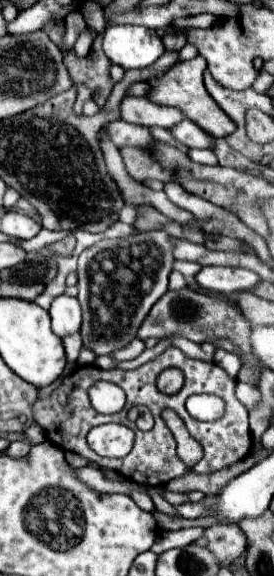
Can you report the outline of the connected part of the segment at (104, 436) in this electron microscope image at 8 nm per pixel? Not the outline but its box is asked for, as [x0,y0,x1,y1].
[88,425,134,457]

